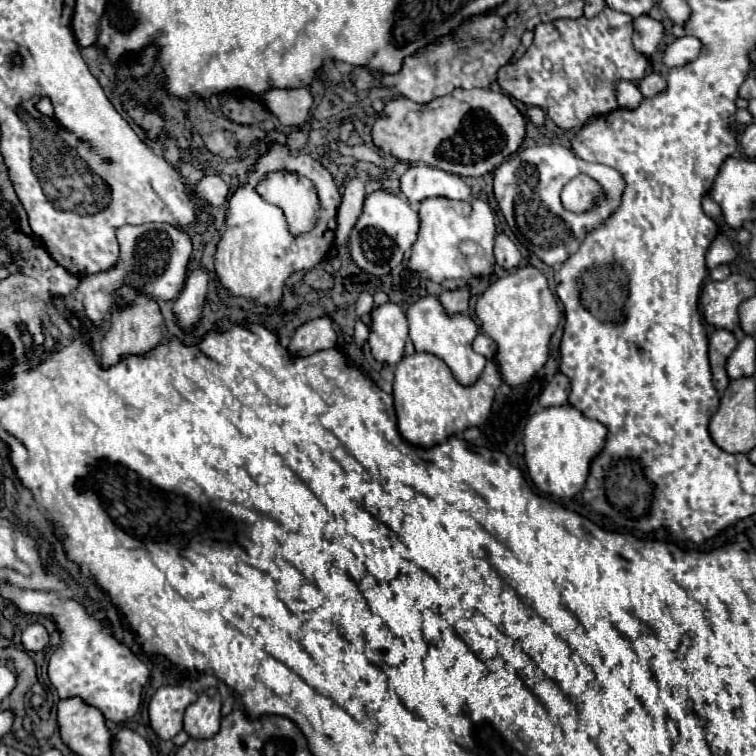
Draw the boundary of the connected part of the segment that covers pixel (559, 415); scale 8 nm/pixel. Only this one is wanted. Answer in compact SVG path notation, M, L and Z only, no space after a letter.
M574 406L544 408L542 412L534 414L530 418L530 422L526 424L526 428L524 428L524 448L526 448L524 460L526 460L528 474L530 474L532 482L534 482L534 486L538 490L542 490L544 494L552 494L556 498L572 498L572 496L576 496L584 488L592 458L598 454L598 450L602 450L602 438L606 438L606 428L600 422L594 422L594 420L586 418Z

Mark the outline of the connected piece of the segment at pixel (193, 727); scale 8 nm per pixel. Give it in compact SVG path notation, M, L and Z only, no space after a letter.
M206 688L198 700L186 708L184 730L192 738L212 738L220 726L220 692L218 688Z

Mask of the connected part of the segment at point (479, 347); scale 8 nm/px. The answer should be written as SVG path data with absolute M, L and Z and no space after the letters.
M478 334L474 338L474 350L486 358L492 358L496 352L496 342L492 338L488 338L486 334Z

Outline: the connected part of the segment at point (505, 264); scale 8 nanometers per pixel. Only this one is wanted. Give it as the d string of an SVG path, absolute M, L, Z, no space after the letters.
M498 234L496 236L496 244L494 244L494 256L498 266L502 266L504 270L512 270L520 264L522 254L516 248L516 244L506 236L506 234Z

